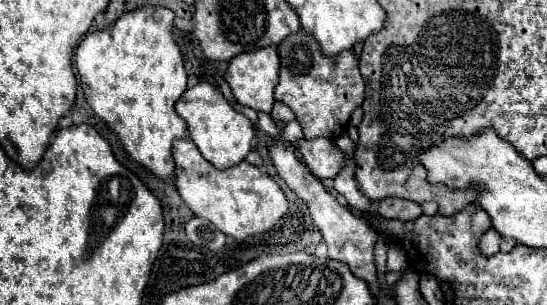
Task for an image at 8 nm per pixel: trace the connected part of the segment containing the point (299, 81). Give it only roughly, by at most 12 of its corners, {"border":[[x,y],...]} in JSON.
{"border":[[299,30],[277,46],[275,100],[307,140],[335,140],[365,100],[353,52]]}

